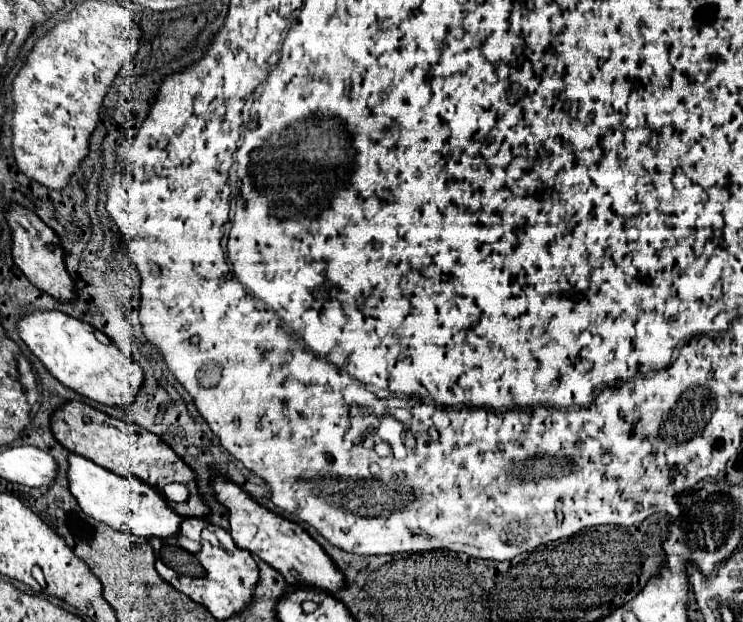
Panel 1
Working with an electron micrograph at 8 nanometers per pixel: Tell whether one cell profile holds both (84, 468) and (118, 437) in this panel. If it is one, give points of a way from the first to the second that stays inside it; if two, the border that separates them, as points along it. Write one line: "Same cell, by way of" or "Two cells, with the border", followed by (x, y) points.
Two cells, with the border (69, 453), (82, 455), (82, 457), (90, 459), (90, 461), (97, 463), (100, 467), (105, 467), (112, 473), (141, 479), (162, 492)

